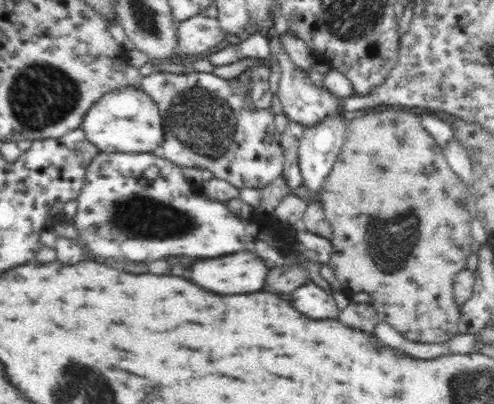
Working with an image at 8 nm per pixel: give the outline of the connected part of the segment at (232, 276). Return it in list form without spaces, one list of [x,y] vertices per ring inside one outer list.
[[[238,252],[222,258],[196,260],[190,268],[190,278],[210,292],[246,294],[262,290],[266,266],[256,254]]]

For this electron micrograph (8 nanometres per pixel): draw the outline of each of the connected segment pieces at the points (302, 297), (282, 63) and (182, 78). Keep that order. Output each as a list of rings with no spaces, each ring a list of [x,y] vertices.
[[[313,282],[304,283],[296,287],[290,294],[290,300],[296,310],[306,314],[308,318],[337,318],[340,309],[336,305],[336,295],[322,289]]]
[[[269,30],[266,37],[271,52],[275,54],[280,70],[277,96],[280,99],[283,113],[287,116],[290,122],[300,123],[303,127],[310,128],[328,115],[333,115],[334,113],[340,113],[340,115],[342,115],[344,110],[339,108],[336,95],[326,90],[326,88],[316,86],[312,81],[310,81],[310,77],[306,75],[306,72],[303,69],[294,66],[292,59],[284,50],[282,41],[280,41],[278,35]]]
[[[159,71],[141,77],[139,86],[156,103],[160,111],[164,140],[159,153],[178,166],[192,168],[207,168],[214,177],[226,179],[230,184],[241,188],[264,189],[268,183],[283,174],[285,156],[281,147],[281,134],[274,126],[274,116],[270,108],[256,110],[247,104],[247,80],[241,75],[234,79],[225,80],[213,73],[191,72],[176,74]]]

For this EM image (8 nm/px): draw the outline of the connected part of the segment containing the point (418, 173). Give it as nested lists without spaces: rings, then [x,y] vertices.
[[[389,108],[376,113],[368,110],[347,123],[347,134],[342,150],[318,194],[318,202],[321,203],[333,230],[331,236],[333,250],[328,266],[342,285],[349,286],[355,293],[360,291],[370,293],[370,303],[380,314],[380,322],[387,322],[409,341],[443,344],[460,333],[458,325],[461,305],[454,298],[452,283],[455,276],[467,268],[467,256],[473,251],[475,245],[470,231],[471,221],[474,219],[470,217],[465,203],[468,192],[469,185],[450,169],[443,150],[430,133],[424,129],[418,115]]]

